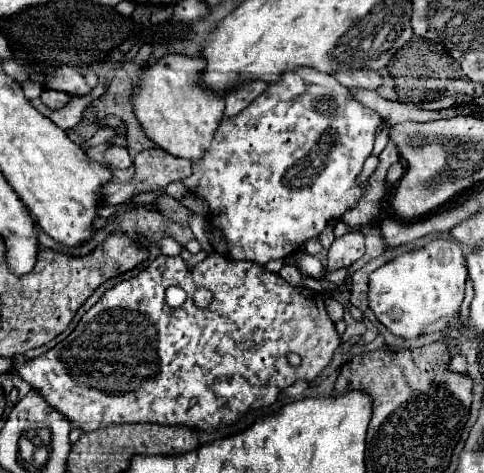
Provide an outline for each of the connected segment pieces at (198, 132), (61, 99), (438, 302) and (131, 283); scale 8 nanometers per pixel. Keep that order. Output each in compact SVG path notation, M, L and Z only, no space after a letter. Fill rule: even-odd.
M179 53L165 55L153 65L143 65L139 69L139 79L131 89L133 111L145 135L167 153L183 159L201 157L209 147L225 109L225 97L217 91L213 93L209 85L201 83L205 67L207 61L203 57L187 57Z
M45 89L39 99L41 99L41 103L45 107L49 107L53 111L55 109L63 109L69 103L69 95L65 91L55 91L55 89Z
M437 237L421 249L403 253L387 261L385 265L381 265L369 275L369 307L391 333L407 339L413 339L421 333L443 331L451 321L459 317L459 305L465 295L465 281L467 281L467 265L465 265L465 255L461 251L461 245L453 239Z
M217 251L209 253L193 269L181 257L159 255L149 269L105 291L65 341L19 365L19 375L35 391L41 391L47 403L61 411L71 425L75 423L85 433L111 423L165 423L207 431L233 423L251 407L259 409L275 403L277 395L295 381L313 381L329 365L339 345L341 335L325 311L321 293L295 287L257 263L227 261ZM169 285L179 285L187 291L187 301L179 309L171 309L165 303L165 289ZM201 287L213 293L213 301L205 309L199 309L193 301L195 291ZM95 319L101 325L103 319L109 319L109 323L99 331L87 331ZM289 353L301 355L299 367L287 363Z

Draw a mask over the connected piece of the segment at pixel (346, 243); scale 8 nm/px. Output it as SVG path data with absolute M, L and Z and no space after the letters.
M359 229L345 233L343 237L335 239L333 245L329 247L327 255L329 271L355 263L363 253L365 253L365 235Z

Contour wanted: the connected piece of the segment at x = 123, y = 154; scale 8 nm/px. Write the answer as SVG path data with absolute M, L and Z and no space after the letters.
M109 145L103 155L105 155L105 163L107 163L109 167L113 167L113 169L127 169L127 167L133 163L125 147Z

